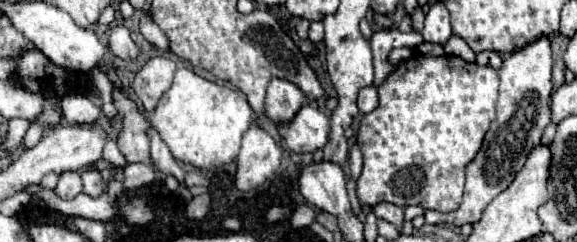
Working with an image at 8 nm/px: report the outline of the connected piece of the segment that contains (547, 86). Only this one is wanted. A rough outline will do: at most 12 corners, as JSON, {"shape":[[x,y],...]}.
{"shape":[[546,36],[512,52],[496,120],[466,166],[456,212],[426,224],[474,224],[510,186],[550,124]]}

